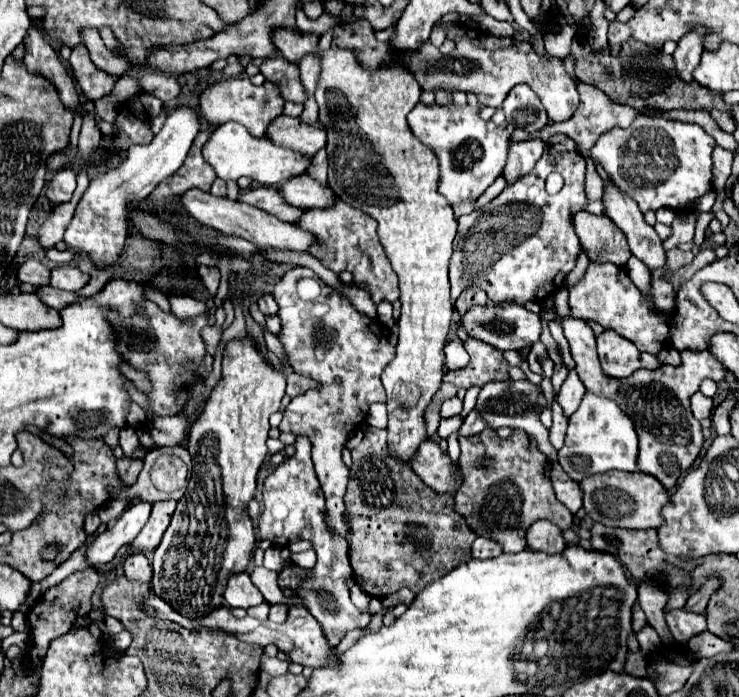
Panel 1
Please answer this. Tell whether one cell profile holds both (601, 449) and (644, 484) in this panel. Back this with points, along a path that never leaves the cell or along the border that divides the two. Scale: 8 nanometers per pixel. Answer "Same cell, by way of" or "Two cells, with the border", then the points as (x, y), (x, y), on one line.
Two cells, with the border (579, 483), (589, 478), (589, 476), (611, 470), (634, 472), (637, 469)

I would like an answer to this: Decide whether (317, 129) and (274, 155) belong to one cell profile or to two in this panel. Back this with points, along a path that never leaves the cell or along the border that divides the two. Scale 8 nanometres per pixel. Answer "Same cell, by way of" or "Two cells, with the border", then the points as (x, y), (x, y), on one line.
Two cells, with the border (264, 137), (267, 137), (277, 146), (299, 152), (303, 156), (312, 157)

